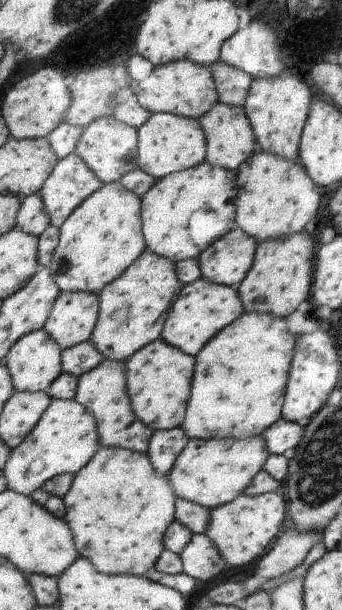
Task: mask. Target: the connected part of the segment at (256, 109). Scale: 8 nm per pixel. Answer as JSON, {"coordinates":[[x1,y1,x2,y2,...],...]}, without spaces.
{"coordinates":[[289,76,285,80,277,77,255,78,244,108,252,121,260,150,301,163,299,156,302,135,308,122,307,116,311,112,311,92,305,82,301,82,297,76]]}

